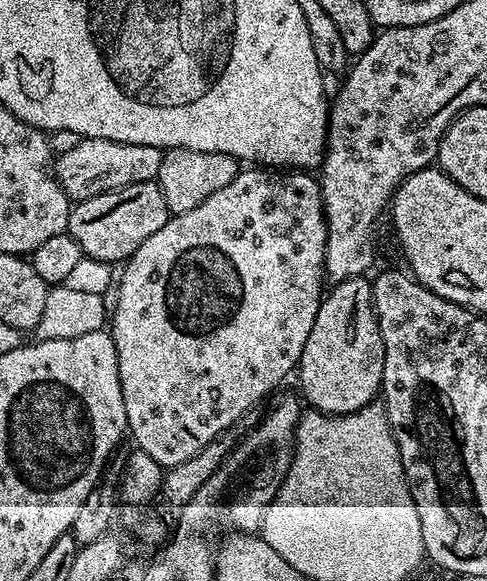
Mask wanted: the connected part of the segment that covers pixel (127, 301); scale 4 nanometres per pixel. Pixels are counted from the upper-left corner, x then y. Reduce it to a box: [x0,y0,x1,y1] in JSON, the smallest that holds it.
[111,166,327,470]

